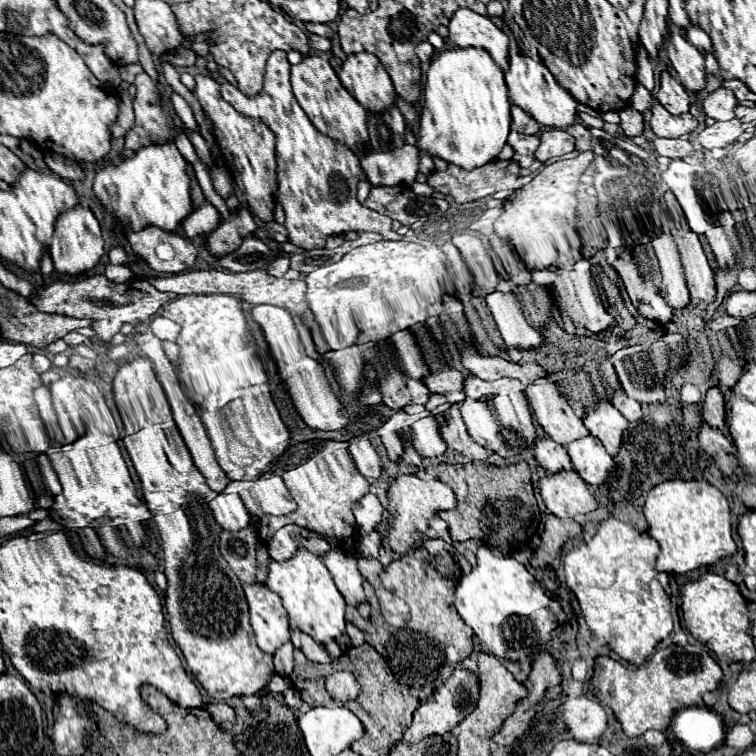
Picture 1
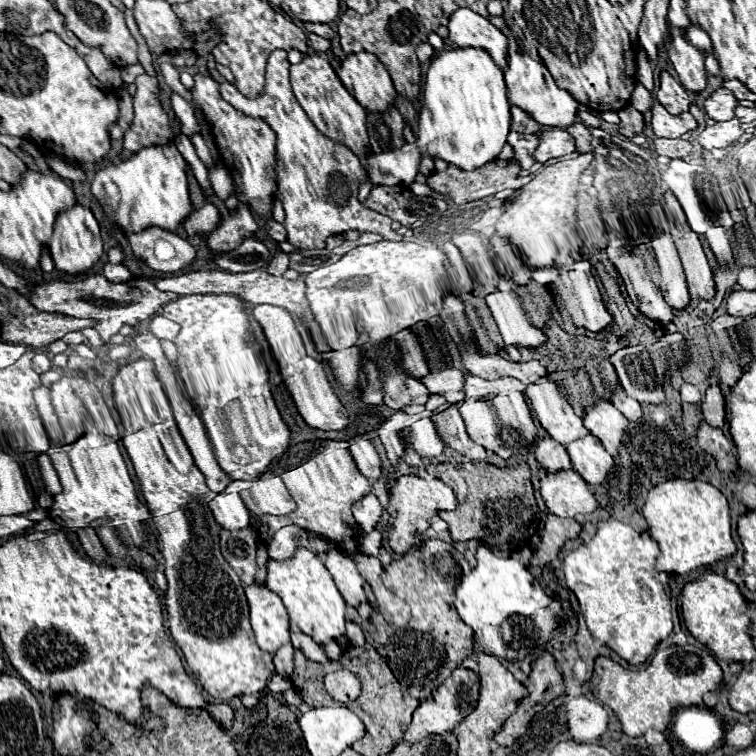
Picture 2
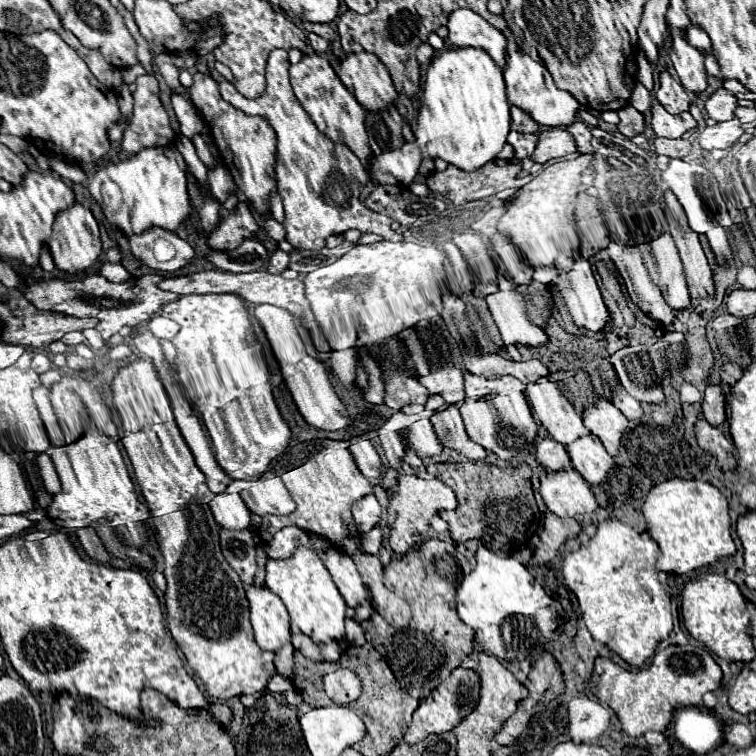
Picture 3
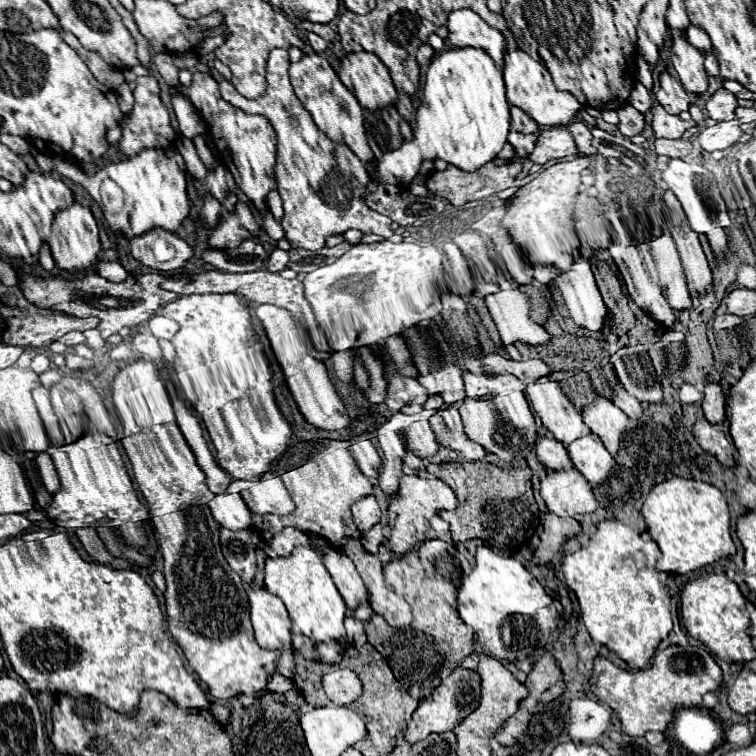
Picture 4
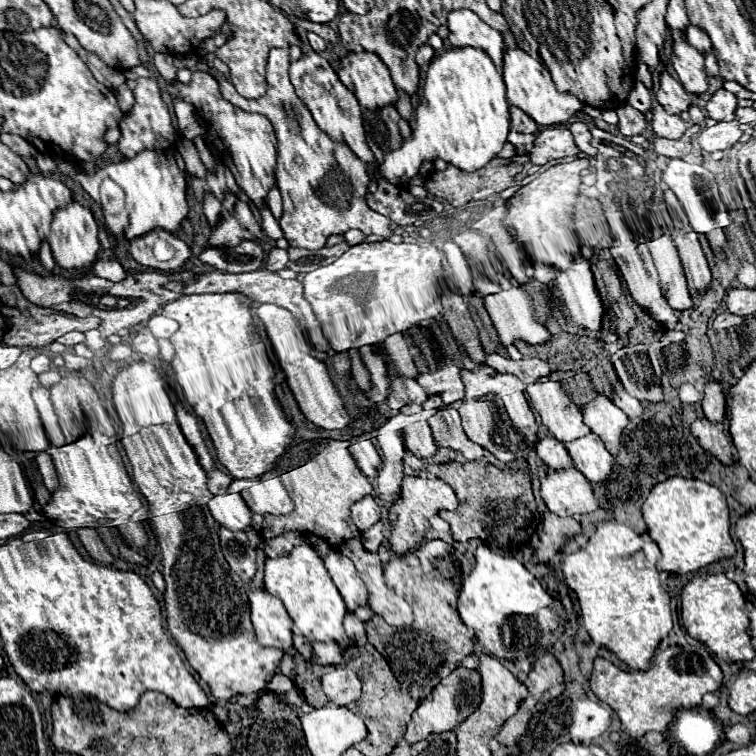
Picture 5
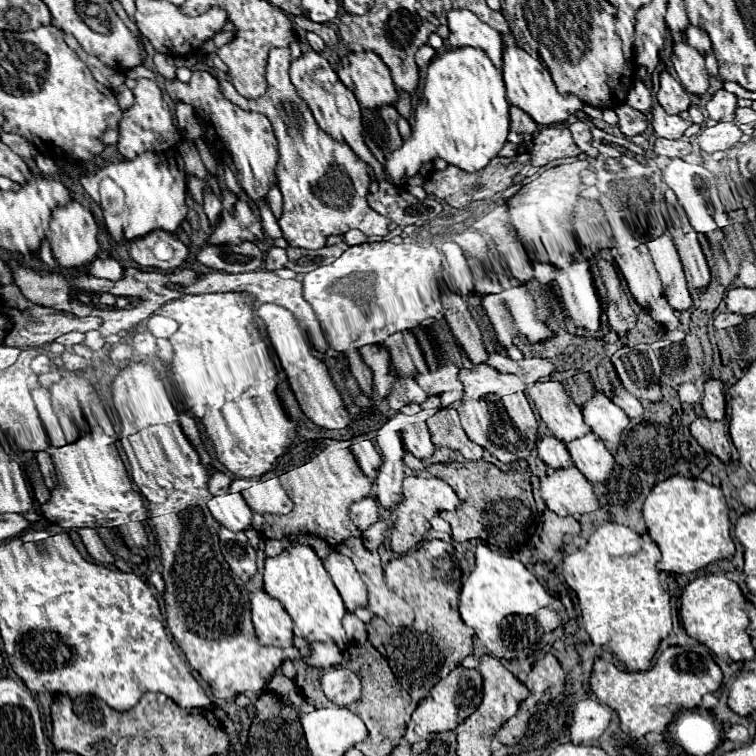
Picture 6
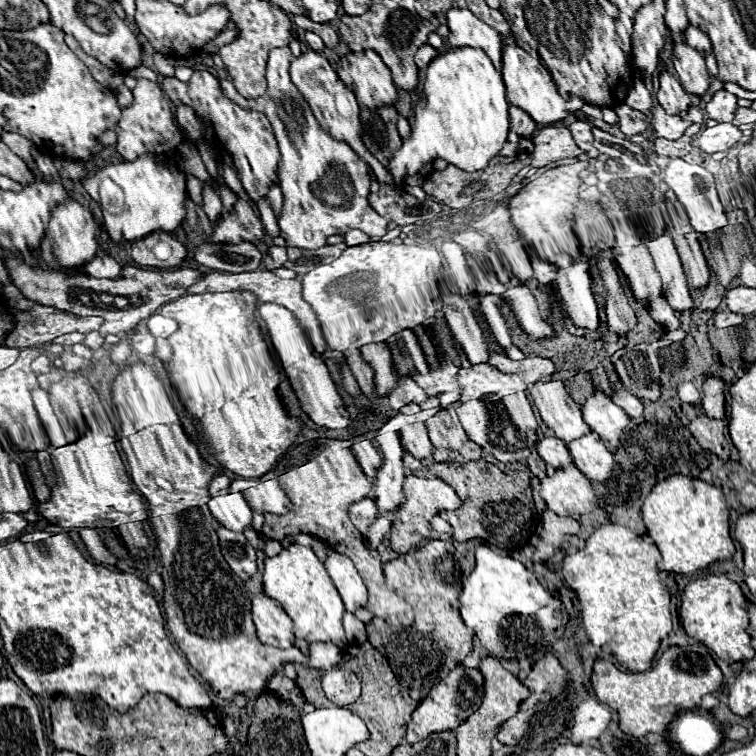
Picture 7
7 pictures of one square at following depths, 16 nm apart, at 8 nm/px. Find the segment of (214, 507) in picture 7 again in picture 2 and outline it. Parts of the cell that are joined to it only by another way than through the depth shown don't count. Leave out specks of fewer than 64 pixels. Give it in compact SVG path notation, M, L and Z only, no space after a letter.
M220 492L212 502L210 510L216 518L216 522L224 530L242 530L250 524L250 512L244 508L244 502L236 494L226 494Z

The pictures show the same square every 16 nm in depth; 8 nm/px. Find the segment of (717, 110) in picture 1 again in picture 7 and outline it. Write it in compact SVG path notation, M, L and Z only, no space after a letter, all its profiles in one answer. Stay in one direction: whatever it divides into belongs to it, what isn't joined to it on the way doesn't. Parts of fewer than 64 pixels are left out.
M718 90L712 100L706 104L706 112L712 120L716 122L732 122L734 120L734 112L736 112L736 96L726 92L726 90Z

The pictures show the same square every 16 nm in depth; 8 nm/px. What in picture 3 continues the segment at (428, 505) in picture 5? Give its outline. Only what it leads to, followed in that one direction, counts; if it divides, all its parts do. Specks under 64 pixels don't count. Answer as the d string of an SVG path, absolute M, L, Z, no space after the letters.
M400 476L398 484L394 486L390 494L388 514L390 514L390 548L396 554L406 554L410 548L418 546L424 540L424 534L430 528L430 518L442 510L454 510L458 506L456 496L450 486L446 486L442 480L422 480L418 476Z

